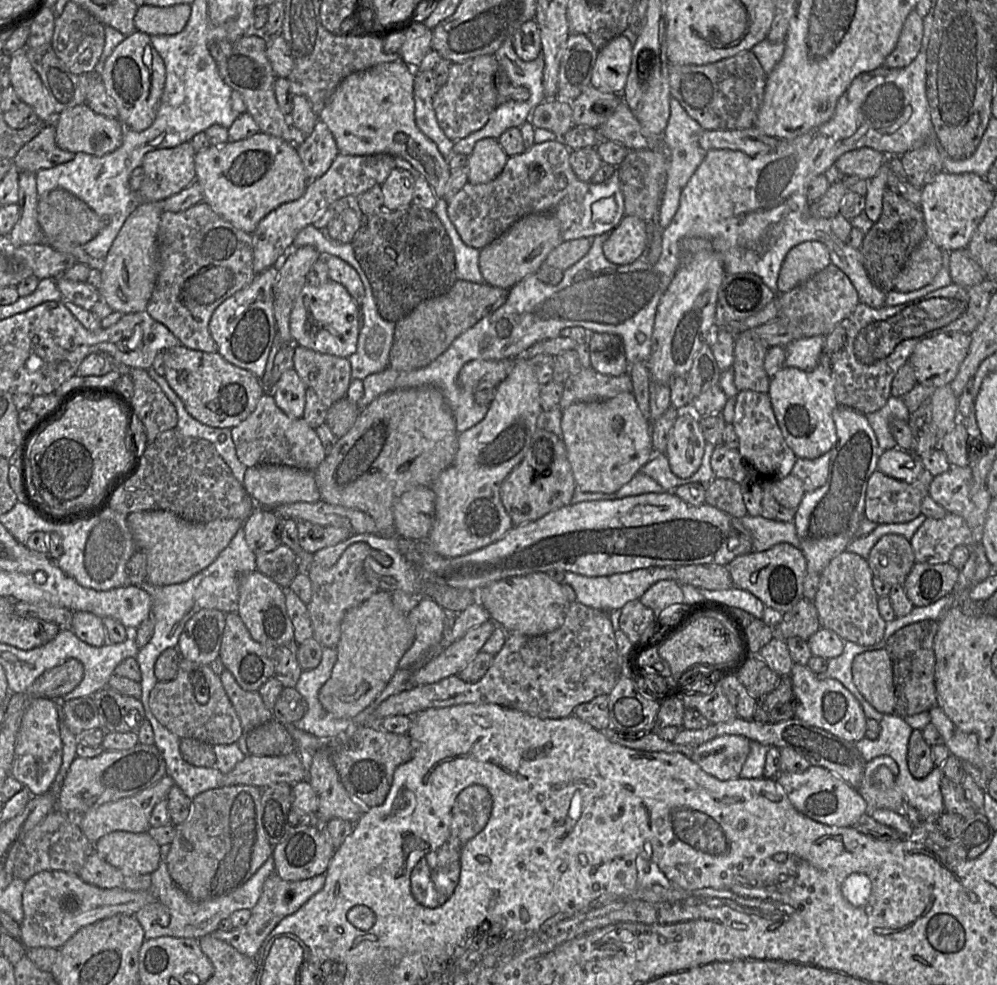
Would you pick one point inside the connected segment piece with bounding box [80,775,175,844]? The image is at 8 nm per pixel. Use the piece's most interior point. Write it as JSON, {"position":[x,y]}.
{"position":[132,814]}

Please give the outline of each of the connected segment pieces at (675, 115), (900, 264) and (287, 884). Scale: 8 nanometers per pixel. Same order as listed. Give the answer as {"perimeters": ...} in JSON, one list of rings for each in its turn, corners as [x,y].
{"perimeters":[[[[670,98],[670,116],[668,124],[664,130],[664,146],[669,152],[668,171],[665,188],[662,194],[659,207],[659,225],[666,228],[675,216],[683,189],[695,173],[699,165],[704,160],[707,151],[699,145],[699,137],[705,130],[692,119],[680,103]]],[[[886,189],[882,214],[865,235],[861,245],[864,267],[875,286],[888,293],[895,290],[895,281],[913,251],[926,239],[924,215],[919,207]]],[[[273,872],[264,882],[261,896],[252,908],[248,922],[228,932],[216,930],[211,935],[228,943],[243,955],[256,957],[265,939],[278,923],[286,916],[298,911],[312,896],[319,892],[323,888],[325,880],[326,875],[323,873],[305,880],[286,881]]]]}

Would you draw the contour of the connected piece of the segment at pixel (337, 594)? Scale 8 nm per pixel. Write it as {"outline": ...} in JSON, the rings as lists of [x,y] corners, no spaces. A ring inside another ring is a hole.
{"outline":[[[280,519],[277,534],[281,543],[294,551],[299,557],[299,572],[308,573],[312,586],[312,598],[308,604],[313,637],[324,647],[336,649],[341,636],[341,622],[350,609],[360,605],[374,593],[381,591],[371,583],[364,569],[364,561],[371,556],[372,548],[359,542],[347,548],[338,561],[330,568],[312,562],[312,554],[302,550],[298,540],[298,522],[293,519]]]}

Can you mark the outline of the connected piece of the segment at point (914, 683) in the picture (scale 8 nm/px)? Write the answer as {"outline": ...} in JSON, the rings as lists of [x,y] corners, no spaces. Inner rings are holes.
{"outline":[[[938,620],[920,621],[892,634],[884,647],[893,667],[895,715],[908,717],[936,707],[934,638]]]}

